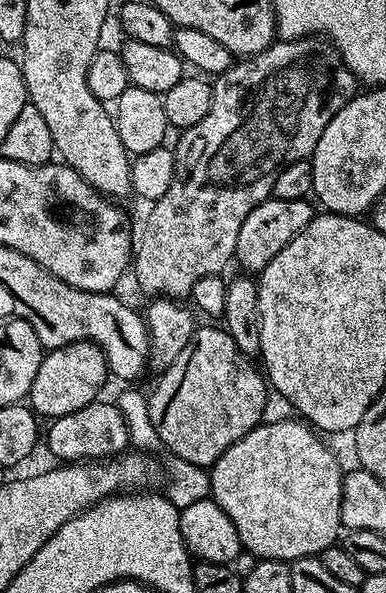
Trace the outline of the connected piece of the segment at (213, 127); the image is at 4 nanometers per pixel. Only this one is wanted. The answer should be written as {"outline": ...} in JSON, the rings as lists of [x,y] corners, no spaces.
{"outline":[[[303,36],[301,40],[283,40],[265,48],[263,52],[249,58],[242,58],[235,63],[223,76],[217,77],[212,84],[214,93],[212,94],[212,110],[201,122],[196,122],[196,126],[181,129],[178,144],[173,145],[174,149],[174,181],[172,186],[168,186],[168,194],[164,198],[153,201],[150,217],[146,220],[146,229],[142,232],[142,241],[137,241],[136,251],[132,256],[132,276],[138,279],[138,284],[147,292],[150,298],[186,298],[189,297],[192,286],[200,282],[200,278],[217,276],[225,273],[225,268],[232,264],[234,251],[236,250],[236,238],[240,238],[240,226],[244,226],[244,218],[260,206],[260,202],[271,199],[276,182],[276,174],[283,164],[291,164],[297,160],[310,160],[316,144],[320,141],[320,136],[324,133],[324,128],[328,122],[332,121],[334,115],[349,100],[356,95],[356,81],[354,75],[348,70],[348,66],[342,61],[341,54],[334,49],[334,45],[325,38],[316,36]]]}

